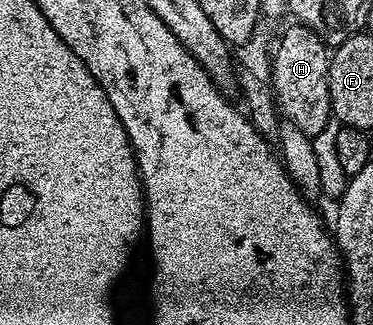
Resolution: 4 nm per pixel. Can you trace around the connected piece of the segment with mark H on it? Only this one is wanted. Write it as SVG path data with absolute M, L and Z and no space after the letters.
M294 25L280 36L279 47L273 50L269 85L273 91L273 102L279 105L282 117L313 139L333 116L327 79L327 69L331 63L329 47L309 27Z

